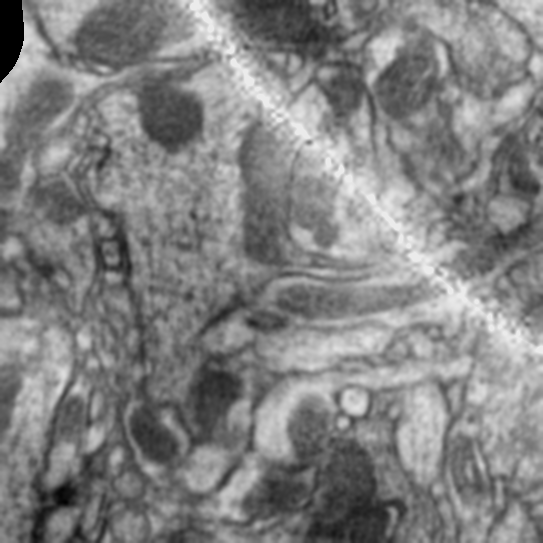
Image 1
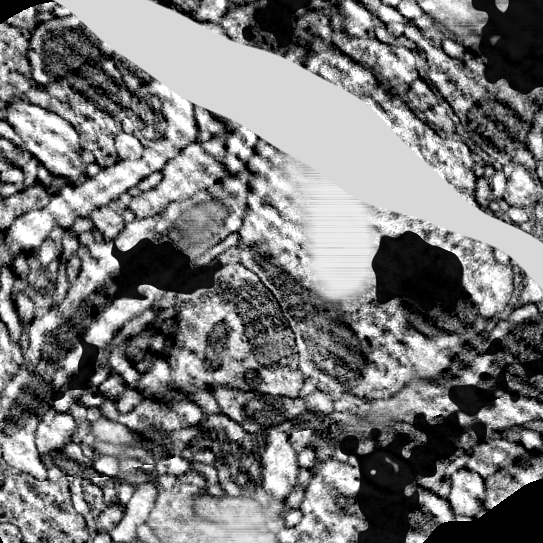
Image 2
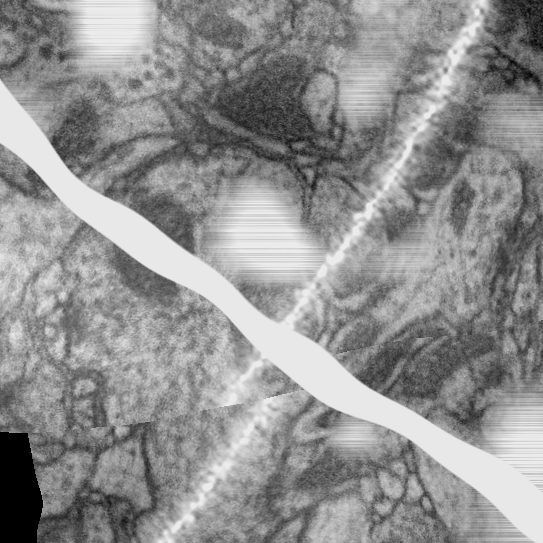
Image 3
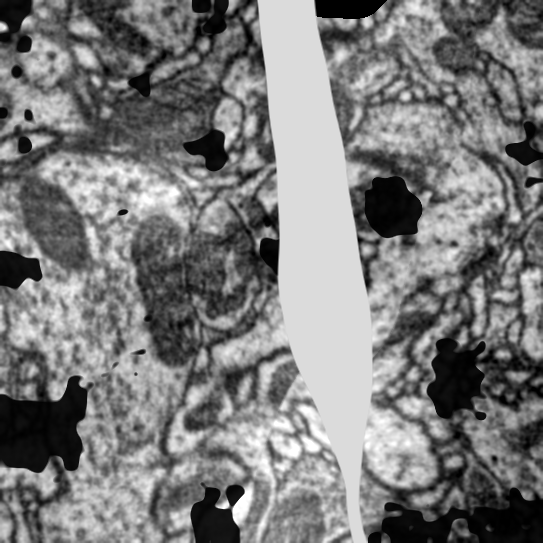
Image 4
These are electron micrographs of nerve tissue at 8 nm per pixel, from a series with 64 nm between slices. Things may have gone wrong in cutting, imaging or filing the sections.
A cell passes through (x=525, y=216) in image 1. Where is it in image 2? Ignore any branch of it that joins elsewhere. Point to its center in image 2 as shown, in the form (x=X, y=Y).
(x=53, y=434)

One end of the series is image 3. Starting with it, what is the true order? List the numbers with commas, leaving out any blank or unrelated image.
3, 4, 1, 2

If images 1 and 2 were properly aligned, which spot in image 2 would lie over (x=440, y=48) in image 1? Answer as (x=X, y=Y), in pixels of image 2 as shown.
(x=233, y=490)

